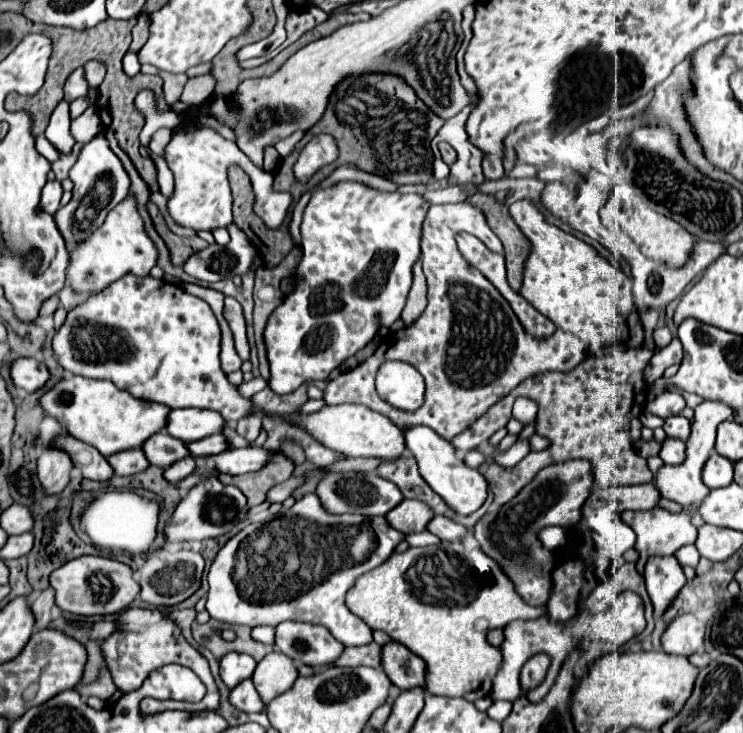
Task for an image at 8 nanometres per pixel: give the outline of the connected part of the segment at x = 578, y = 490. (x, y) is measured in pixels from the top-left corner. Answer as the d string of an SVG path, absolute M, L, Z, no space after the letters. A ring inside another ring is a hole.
M583 460L555 464L543 468L533 482L529 482L513 500L487 512L473 528L473 536L479 542L481 552L493 558L503 574L515 584L517 594L525 604L541 608L547 606L553 588L551 574L555 570L555 556L543 548L539 540L541 528L557 524L577 524L581 520L583 502L591 488L591 464Z

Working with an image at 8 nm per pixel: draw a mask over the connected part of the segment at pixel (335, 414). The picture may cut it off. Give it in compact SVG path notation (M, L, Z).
M343 404L343 406L325 406L315 414L293 414L293 418L307 428L321 444L327 444L331 450L341 452L345 456L365 456L365 458L381 458L385 462L397 460L405 452L405 436L403 432L383 414L373 412L371 408L359 404Z

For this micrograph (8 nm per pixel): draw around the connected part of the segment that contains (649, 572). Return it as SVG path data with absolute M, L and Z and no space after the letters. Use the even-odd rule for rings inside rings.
M671 556L671 558L651 558L651 562L647 562L645 584L647 594L655 608L655 618L659 618L677 598L687 580L677 558Z

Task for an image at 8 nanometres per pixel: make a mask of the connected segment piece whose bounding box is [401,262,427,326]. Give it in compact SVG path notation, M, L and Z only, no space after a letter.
M417 262L413 266L413 288L409 292L407 306L403 308L401 320L407 326L413 324L423 314L425 306L427 306L427 282L425 282L425 276L423 276L423 270L421 270L421 262Z

